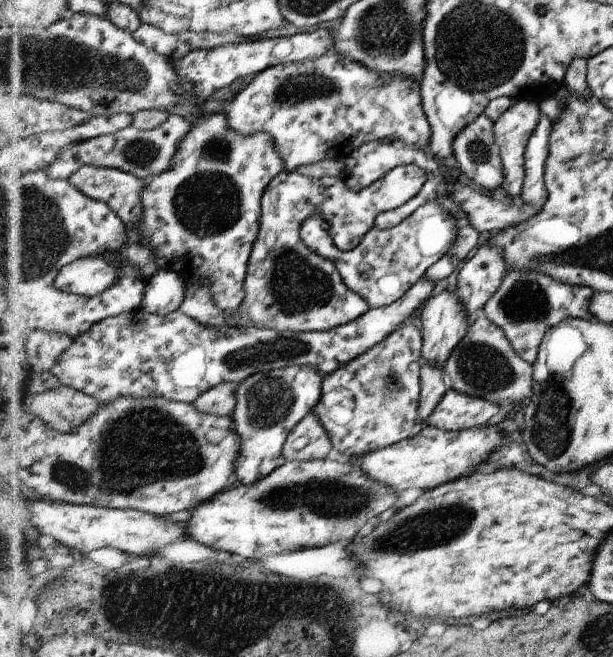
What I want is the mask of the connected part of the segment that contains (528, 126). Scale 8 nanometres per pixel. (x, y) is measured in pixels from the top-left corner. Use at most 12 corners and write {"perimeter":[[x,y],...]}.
{"perimeter":[[522,100],[495,120],[501,187],[513,198],[524,188],[525,150],[540,106]]}

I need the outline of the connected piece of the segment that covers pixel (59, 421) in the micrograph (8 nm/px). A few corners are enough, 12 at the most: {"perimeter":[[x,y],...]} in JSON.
{"perimeter":[[68,385],[25,396],[22,410],[76,433],[101,402]]}

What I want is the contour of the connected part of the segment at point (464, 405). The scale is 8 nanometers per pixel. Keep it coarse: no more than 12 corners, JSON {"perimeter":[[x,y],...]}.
{"perimeter":[[450,389],[424,421],[445,431],[486,425],[498,403]]}

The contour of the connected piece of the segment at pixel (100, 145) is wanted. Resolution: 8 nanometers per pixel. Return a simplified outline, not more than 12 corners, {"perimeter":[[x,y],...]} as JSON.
{"perimeter":[[172,114],[72,145],[49,166],[70,180],[98,165],[149,178],[167,173],[196,126]]}

